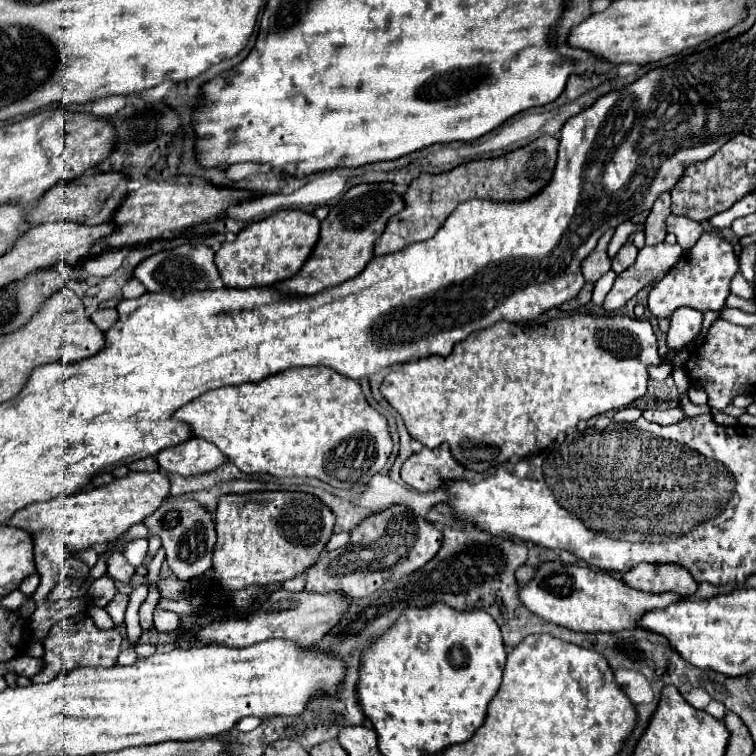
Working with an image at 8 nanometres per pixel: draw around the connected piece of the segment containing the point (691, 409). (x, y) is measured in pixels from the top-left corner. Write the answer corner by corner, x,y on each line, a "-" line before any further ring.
685,392
681,399
682,404
682,410
684,414
689,417
695,417
704,413
710,413
711,408
708,404
706,405
694,405
691,403
691,401
688,399
688,392

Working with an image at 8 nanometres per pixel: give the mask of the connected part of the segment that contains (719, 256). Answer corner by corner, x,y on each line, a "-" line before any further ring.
706,231
698,243
686,251
680,261
652,287
648,309
654,317
670,317
680,307
692,307
702,313
722,311
730,295
732,277
738,273
738,261
732,243
716,231

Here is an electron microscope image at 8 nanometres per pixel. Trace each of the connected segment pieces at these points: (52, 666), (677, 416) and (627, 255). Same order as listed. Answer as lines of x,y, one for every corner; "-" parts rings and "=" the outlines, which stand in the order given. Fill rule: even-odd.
80,611
78,615
56,623
44,637
42,641
44,667
38,675
32,677
32,683
48,683
58,673
64,673
76,667
114,667
120,655
120,643
122,643
122,633
118,631
118,627
100,629
86,611
=
680,407
668,409
668,411
662,411
662,409
646,409
644,411
644,419
654,421
654,423
660,423
660,425
674,425
674,423
682,421
684,415
682,415
=
626,243
618,255
612,259
612,271
616,275
620,275
622,271
626,271
634,261
636,261
636,255
638,255
638,249
632,245
632,243

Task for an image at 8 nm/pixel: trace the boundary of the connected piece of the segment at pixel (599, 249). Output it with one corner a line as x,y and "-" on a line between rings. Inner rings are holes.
614,229
612,233
604,233
598,241
598,245
592,249
592,253
582,261
582,275
588,283
596,283
596,279
600,279
604,273
608,273
608,255
606,255
606,249
608,249
608,243
614,235

